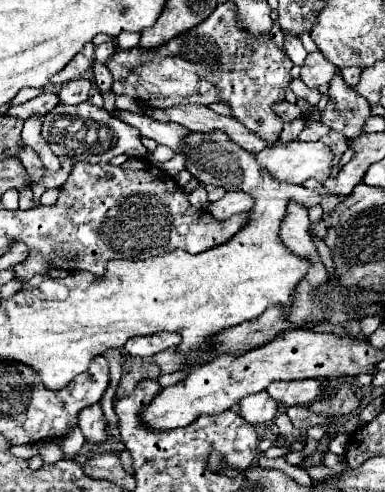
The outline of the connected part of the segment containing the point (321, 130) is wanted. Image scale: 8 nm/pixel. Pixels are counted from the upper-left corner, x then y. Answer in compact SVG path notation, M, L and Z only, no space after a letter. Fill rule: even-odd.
M306 122L304 130L298 134L298 140L302 140L302 142L306 142L306 140L320 140L328 132L330 132L330 128L324 126L322 122Z

